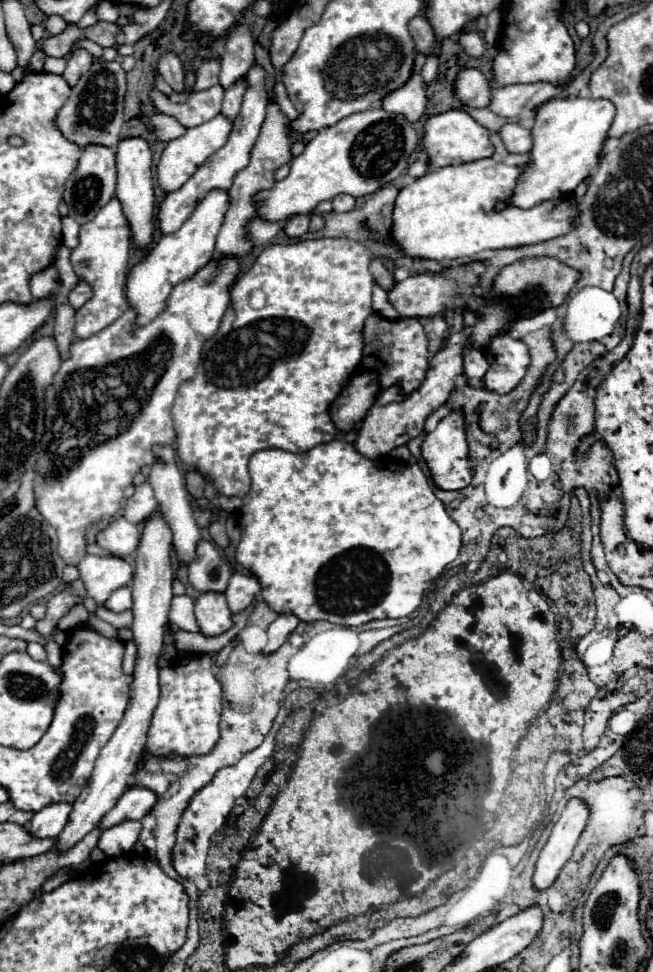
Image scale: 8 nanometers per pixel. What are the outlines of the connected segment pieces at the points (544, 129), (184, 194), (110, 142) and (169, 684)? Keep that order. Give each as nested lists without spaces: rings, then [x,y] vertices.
[[[552,98],[544,106],[536,108],[536,124],[532,128],[532,160],[524,166],[518,186],[514,188],[512,202],[520,208],[532,208],[546,198],[564,198],[572,194],[574,188],[586,180],[590,170],[598,164],[614,114],[614,104],[604,98]]]
[[[254,64],[248,74],[246,74],[246,94],[244,94],[244,102],[242,102],[242,110],[238,114],[238,118],[234,120],[234,130],[228,138],[228,142],[218,150],[214,152],[198,170],[196,174],[176,192],[170,192],[162,206],[160,206],[160,212],[158,212],[158,222],[160,222],[160,230],[162,234],[170,234],[170,232],[176,232],[184,222],[186,218],[194,212],[194,208],[198,206],[198,202],[214,188],[222,188],[222,190],[228,190],[234,182],[234,176],[248,166],[250,162],[250,150],[252,146],[256,144],[256,138],[260,134],[260,128],[264,124],[264,118],[266,118],[266,106],[268,106],[268,94],[264,90],[264,84],[266,84],[266,70],[260,66],[260,64]]]
[[[96,60],[72,88],[70,98],[66,100],[56,118],[58,128],[68,140],[80,146],[102,144],[108,148],[116,148],[116,144],[120,142],[120,128],[124,124],[122,116],[124,92],[126,92],[126,72],[122,70],[122,66],[118,62]]]
[[[192,656],[188,664],[170,664],[160,670],[160,702],[152,714],[146,750],[152,756],[208,754],[218,742],[222,688],[212,672],[208,656]]]

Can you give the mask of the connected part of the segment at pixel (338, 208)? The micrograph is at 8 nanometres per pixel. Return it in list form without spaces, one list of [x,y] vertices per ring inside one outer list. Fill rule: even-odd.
[[[340,194],[332,200],[332,206],[334,206],[334,212],[348,212],[348,210],[354,208],[354,198],[346,196],[346,194]]]

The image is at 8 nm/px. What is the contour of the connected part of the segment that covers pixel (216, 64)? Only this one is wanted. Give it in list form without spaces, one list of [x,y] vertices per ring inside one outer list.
[[[210,58],[210,60],[204,60],[196,72],[196,84],[194,84],[194,92],[202,92],[202,90],[208,90],[212,86],[218,84],[218,74],[220,74],[220,60],[218,58]]]

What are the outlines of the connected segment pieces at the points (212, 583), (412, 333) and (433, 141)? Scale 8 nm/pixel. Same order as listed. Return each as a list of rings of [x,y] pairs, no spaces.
[[[202,540],[198,544],[198,558],[188,566],[188,580],[200,594],[204,592],[224,594],[232,572],[234,572],[232,566],[226,566],[226,560],[220,552],[216,552],[216,546],[212,542]]]
[[[372,314],[366,318],[364,344],[366,344],[364,352],[368,352],[368,358],[370,358],[370,370],[378,370],[382,390],[392,386],[392,384],[398,384],[402,388],[402,392],[408,394],[408,392],[416,390],[422,384],[422,380],[426,378],[426,372],[428,372],[428,340],[426,340],[422,324],[416,318],[390,322],[378,314]]]
[[[450,110],[444,114],[436,114],[426,120],[426,136],[424,136],[424,150],[430,154],[430,168],[452,166],[452,164],[466,164],[482,158],[490,158],[494,154],[494,146],[490,142],[490,130],[478,124],[468,112],[464,110]]]

